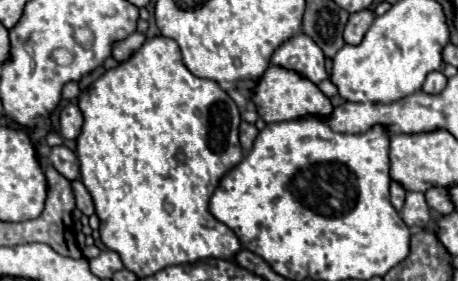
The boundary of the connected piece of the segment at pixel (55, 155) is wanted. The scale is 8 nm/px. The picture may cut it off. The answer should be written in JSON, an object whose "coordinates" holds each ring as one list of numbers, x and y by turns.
{"coordinates":[[56,146,50,152,50,162,52,166,66,178,66,180,78,180,80,176,80,164,78,158,72,150,68,150,66,146]]}

